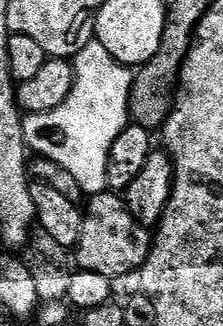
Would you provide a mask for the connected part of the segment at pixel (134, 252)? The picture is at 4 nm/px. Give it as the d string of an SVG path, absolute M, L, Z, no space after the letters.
M106 189L98 195L88 196L83 207L81 237L75 248L75 263L80 270L99 273L105 279L116 281L120 275L140 272L152 247L150 228L131 217L120 194Z

